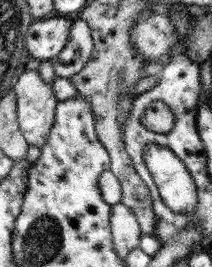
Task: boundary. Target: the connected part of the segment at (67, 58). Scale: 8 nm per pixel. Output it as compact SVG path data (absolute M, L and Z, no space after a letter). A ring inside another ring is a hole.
M80 18L73 19L68 44L57 57L51 58L55 76L69 80L82 70L93 51L90 27Z

